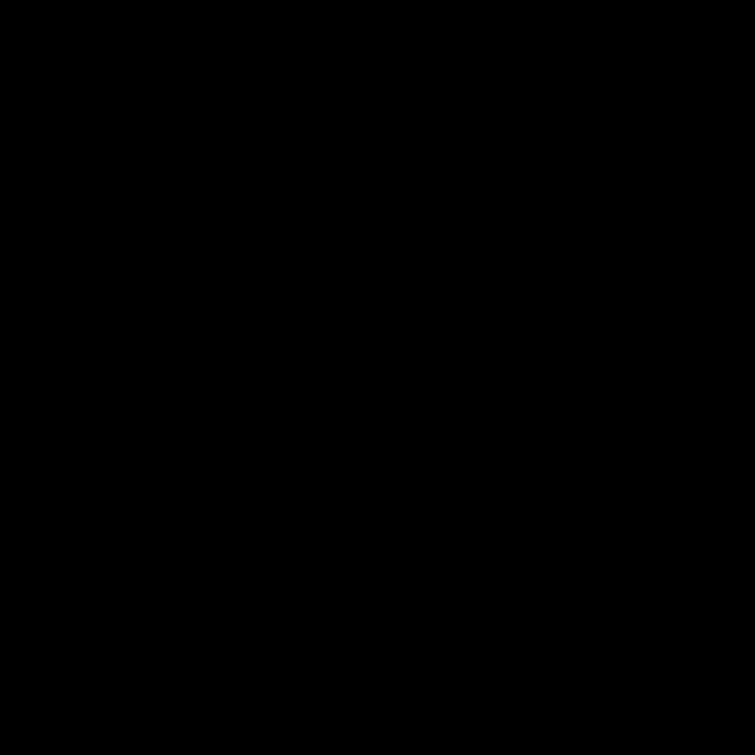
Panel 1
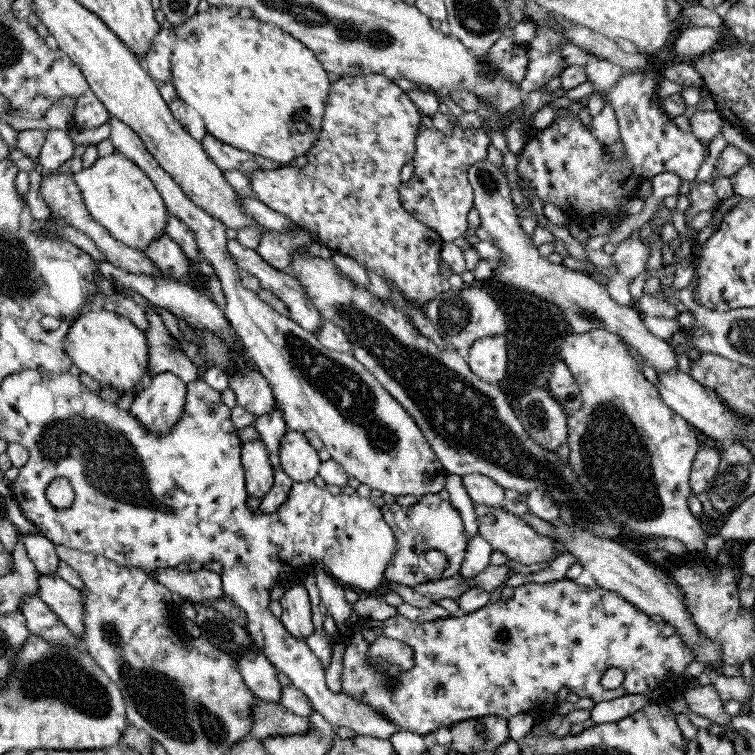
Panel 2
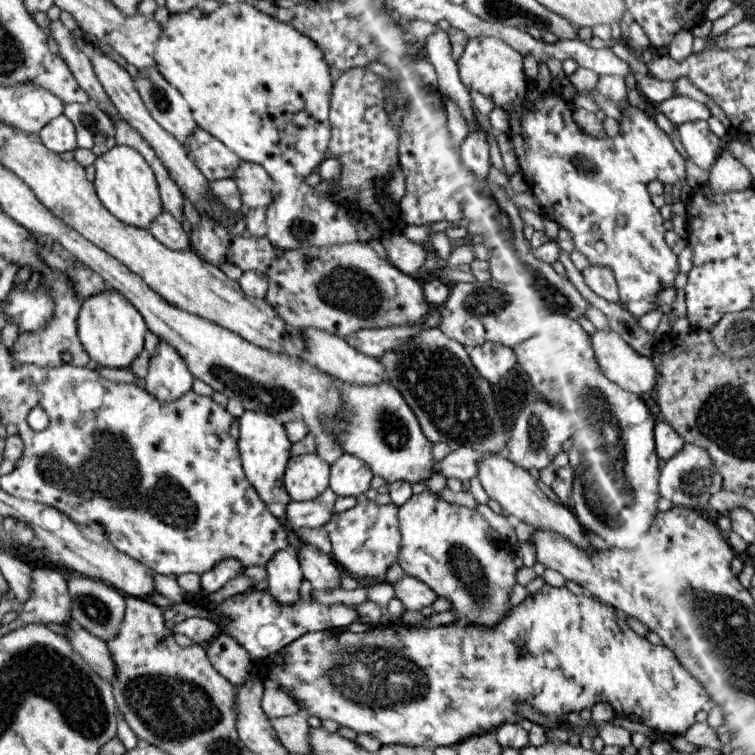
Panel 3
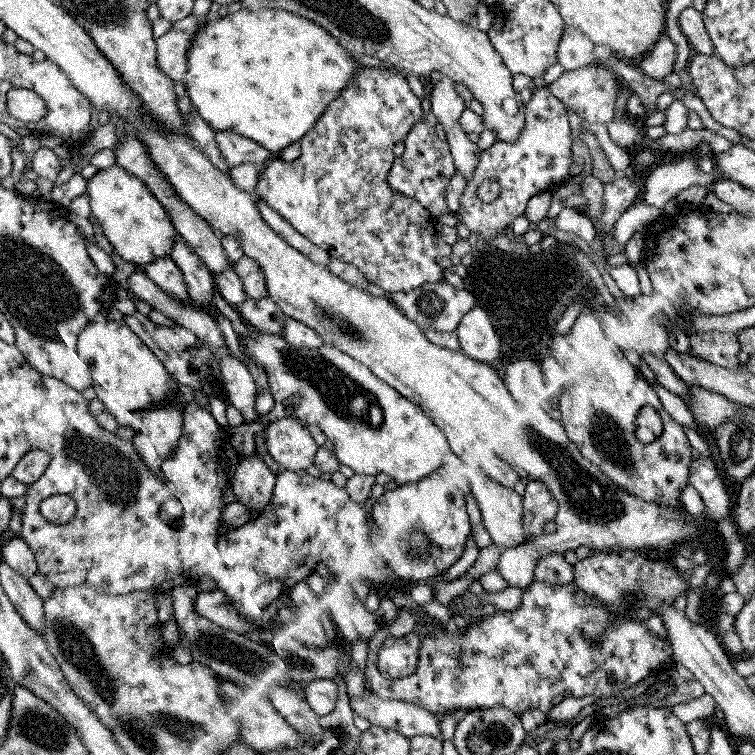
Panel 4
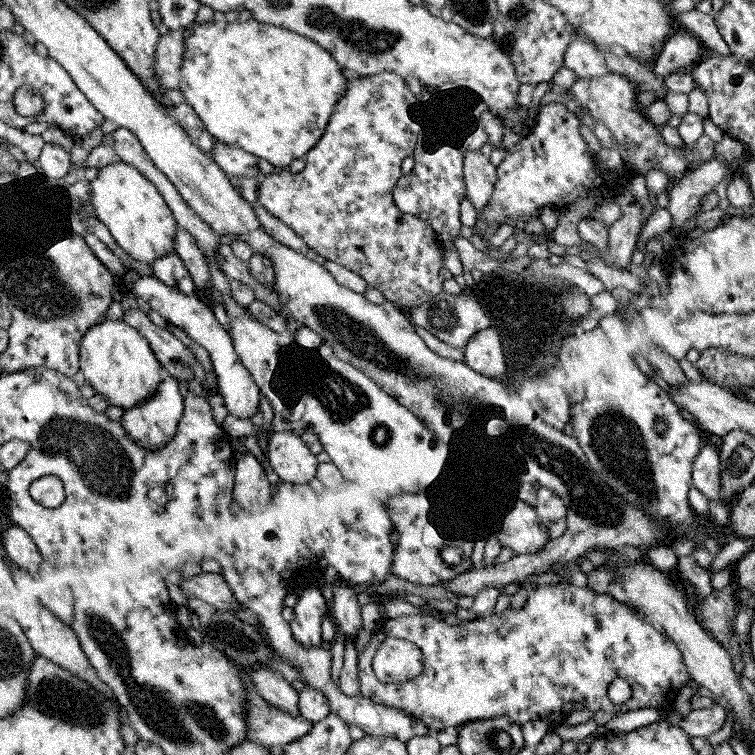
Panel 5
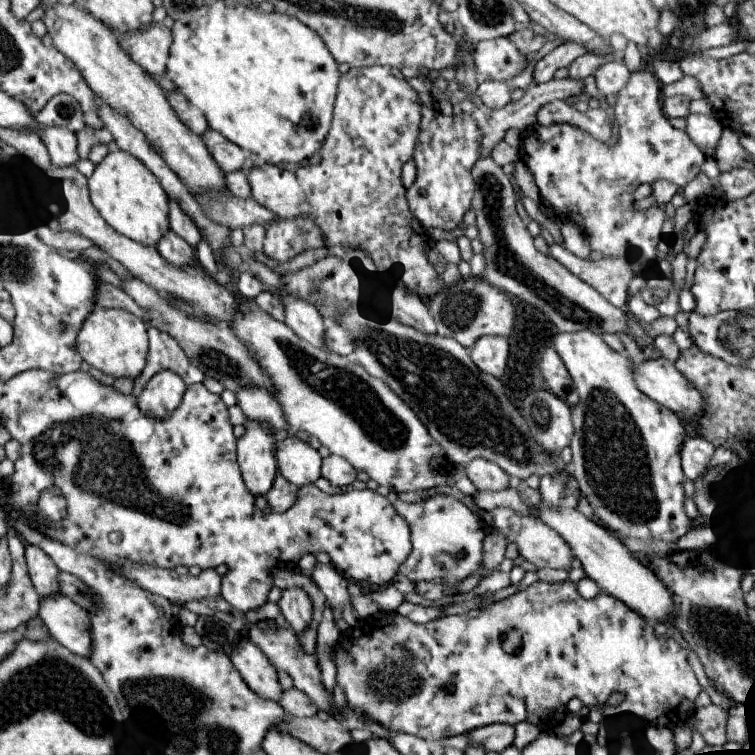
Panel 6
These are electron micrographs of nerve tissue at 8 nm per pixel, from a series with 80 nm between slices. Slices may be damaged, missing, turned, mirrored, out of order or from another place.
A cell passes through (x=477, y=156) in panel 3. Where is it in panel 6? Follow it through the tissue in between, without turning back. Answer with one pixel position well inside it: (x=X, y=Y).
(x=492, y=124)

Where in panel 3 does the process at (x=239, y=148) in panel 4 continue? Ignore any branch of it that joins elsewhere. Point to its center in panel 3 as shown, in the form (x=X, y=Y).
(x=207, y=153)

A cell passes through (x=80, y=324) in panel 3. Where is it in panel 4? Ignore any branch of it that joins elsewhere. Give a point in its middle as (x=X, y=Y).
(x=113, y=361)

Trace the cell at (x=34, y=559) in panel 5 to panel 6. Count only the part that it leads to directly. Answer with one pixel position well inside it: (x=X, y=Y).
(x=44, y=575)

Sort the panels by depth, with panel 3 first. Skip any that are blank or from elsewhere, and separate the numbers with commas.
3, 6, 2, 5, 4

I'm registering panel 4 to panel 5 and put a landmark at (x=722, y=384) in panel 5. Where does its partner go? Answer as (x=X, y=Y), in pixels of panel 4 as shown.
(x=710, y=378)

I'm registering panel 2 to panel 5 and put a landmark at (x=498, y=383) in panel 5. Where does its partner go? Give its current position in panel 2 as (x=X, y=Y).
(x=499, y=387)

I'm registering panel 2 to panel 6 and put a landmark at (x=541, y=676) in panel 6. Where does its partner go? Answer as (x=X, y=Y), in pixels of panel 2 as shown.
(x=535, y=666)

